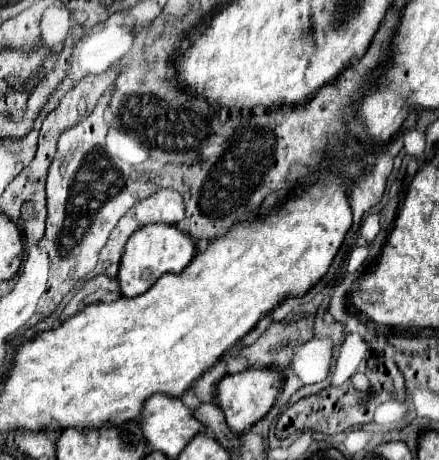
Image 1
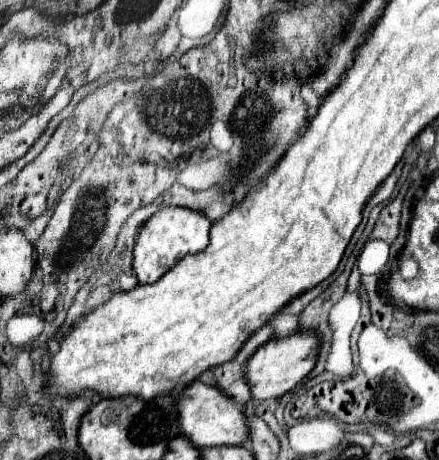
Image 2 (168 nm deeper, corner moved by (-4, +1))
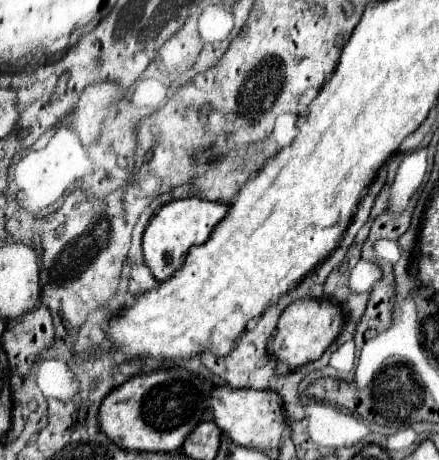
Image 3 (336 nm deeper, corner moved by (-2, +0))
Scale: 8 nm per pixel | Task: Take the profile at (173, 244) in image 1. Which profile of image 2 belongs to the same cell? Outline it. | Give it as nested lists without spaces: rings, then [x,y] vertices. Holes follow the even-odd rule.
[[[163,207],[157,211],[139,231],[135,245],[133,271],[139,283],[155,283],[161,275],[165,275],[177,261],[181,261],[189,253],[203,251],[209,245],[209,229],[211,221],[193,209],[185,207]]]

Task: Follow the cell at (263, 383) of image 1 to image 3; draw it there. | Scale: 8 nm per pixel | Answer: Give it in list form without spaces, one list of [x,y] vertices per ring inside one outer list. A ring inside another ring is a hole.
[[[297,300],[279,318],[277,332],[271,338],[267,352],[275,358],[275,364],[285,364],[287,370],[297,370],[307,362],[315,362],[337,338],[343,328],[343,312],[331,300]]]

